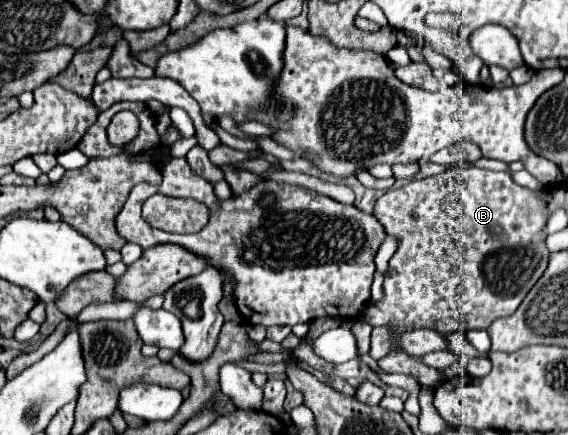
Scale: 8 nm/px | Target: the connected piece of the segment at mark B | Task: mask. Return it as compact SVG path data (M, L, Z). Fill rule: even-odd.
M453 166L437 176L413 180L397 190L387 190L377 198L373 214L399 244L389 260L389 272L385 274L385 298L379 304L371 302L361 320L371 326L385 326L395 334L415 328L431 328L441 334L485 330L495 318L509 316L519 308L521 300L547 266L543 234L545 192L543 188L527 190L517 186L507 172Z

